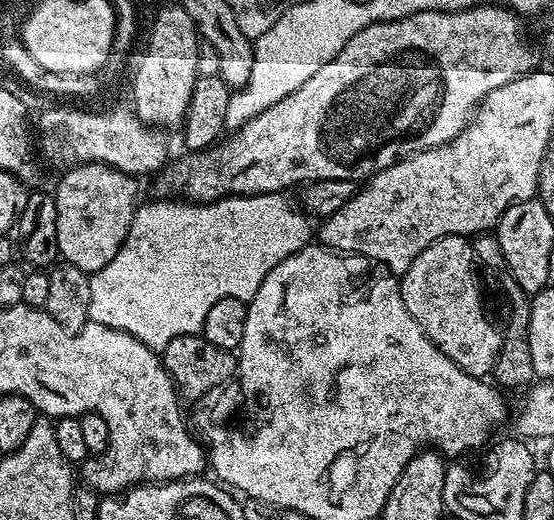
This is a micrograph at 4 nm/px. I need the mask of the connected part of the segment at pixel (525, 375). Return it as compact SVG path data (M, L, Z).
M478 234L473 237L474 259L479 265L482 264L490 272L498 275L498 284L502 287L504 295L510 299L510 321L502 332L502 341L500 342L500 354L496 354L492 380L499 389L522 388L535 383L536 377L534 367L532 366L532 346L528 346L528 322L530 321L530 301L531 297L524 290L520 290L520 282L512 278L512 274L506 268L504 254L498 245L498 237L494 234Z

